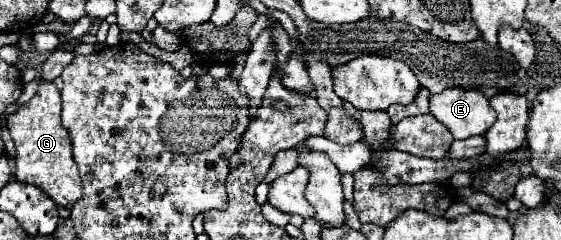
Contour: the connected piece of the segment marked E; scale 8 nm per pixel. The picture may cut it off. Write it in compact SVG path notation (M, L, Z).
M460 87L430 95L430 113L448 127L454 139L484 135L496 119L494 109L480 91Z

